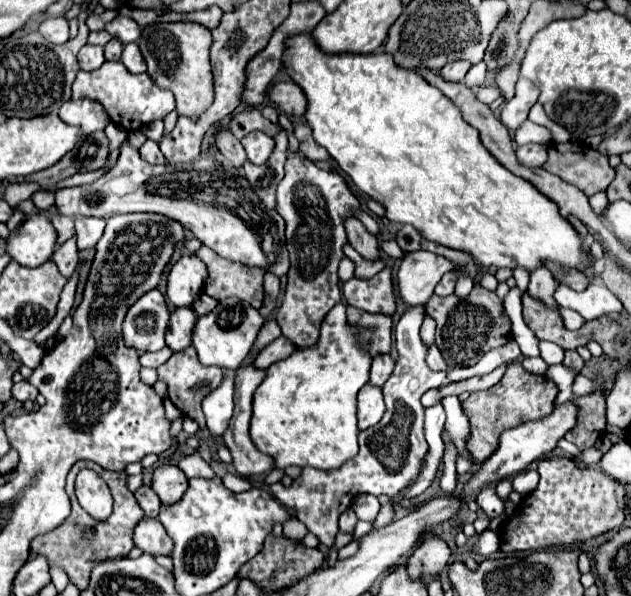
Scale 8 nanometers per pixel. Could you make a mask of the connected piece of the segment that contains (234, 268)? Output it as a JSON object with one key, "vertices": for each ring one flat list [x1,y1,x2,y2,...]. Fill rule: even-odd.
{"vertices":[[201,246,195,252,197,258,201,258,207,264,209,278,203,288,205,294,213,296,215,300,225,298,241,298,249,302,253,308,261,308,263,302,263,272,261,268,249,268,231,260,221,258,207,246]]}

